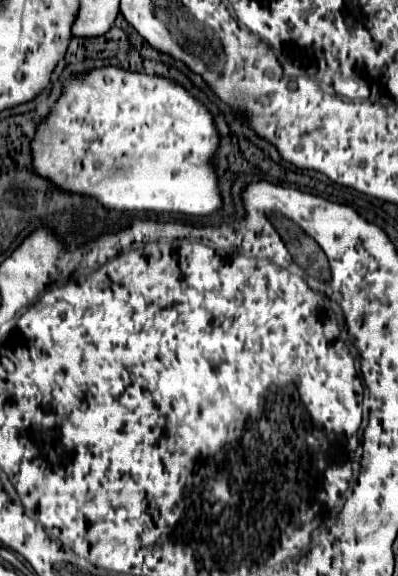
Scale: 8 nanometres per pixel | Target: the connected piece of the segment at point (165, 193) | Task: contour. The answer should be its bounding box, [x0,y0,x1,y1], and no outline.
[33,66,221,216]

